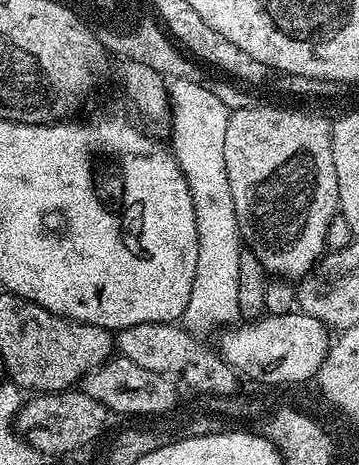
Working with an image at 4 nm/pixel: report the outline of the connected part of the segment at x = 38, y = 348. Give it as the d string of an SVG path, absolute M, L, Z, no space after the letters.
M37 303L23 305L23 383L19 388L35 395L70 390L87 373L110 361L116 349L110 329L58 317Z

